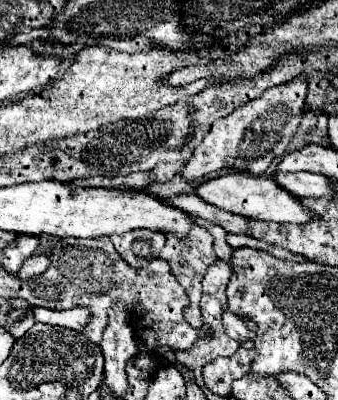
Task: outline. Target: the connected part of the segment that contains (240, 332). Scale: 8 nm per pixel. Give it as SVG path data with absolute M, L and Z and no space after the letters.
M227 311L227 313L223 315L223 327L225 327L225 333L227 333L231 339L239 341L239 343L243 343L245 339L255 339L255 333L247 329L245 321L243 321L241 317L233 315L231 311Z

